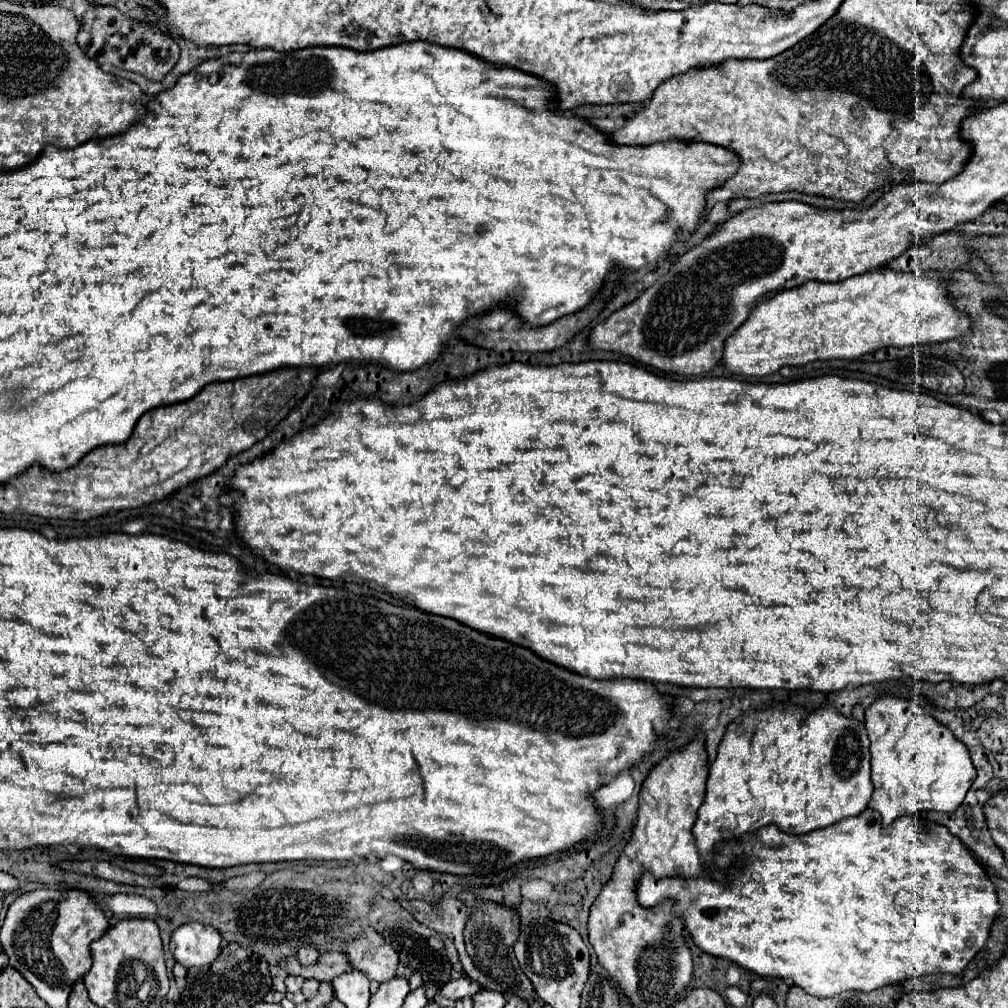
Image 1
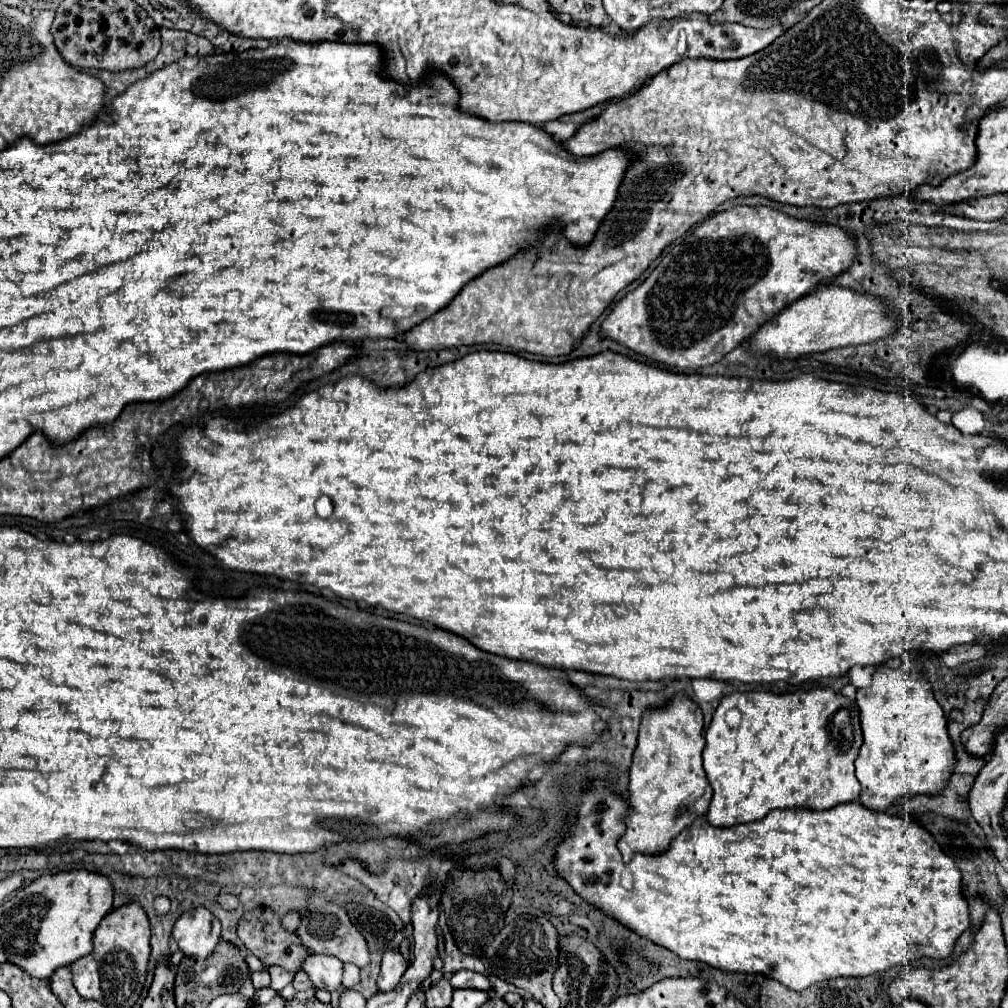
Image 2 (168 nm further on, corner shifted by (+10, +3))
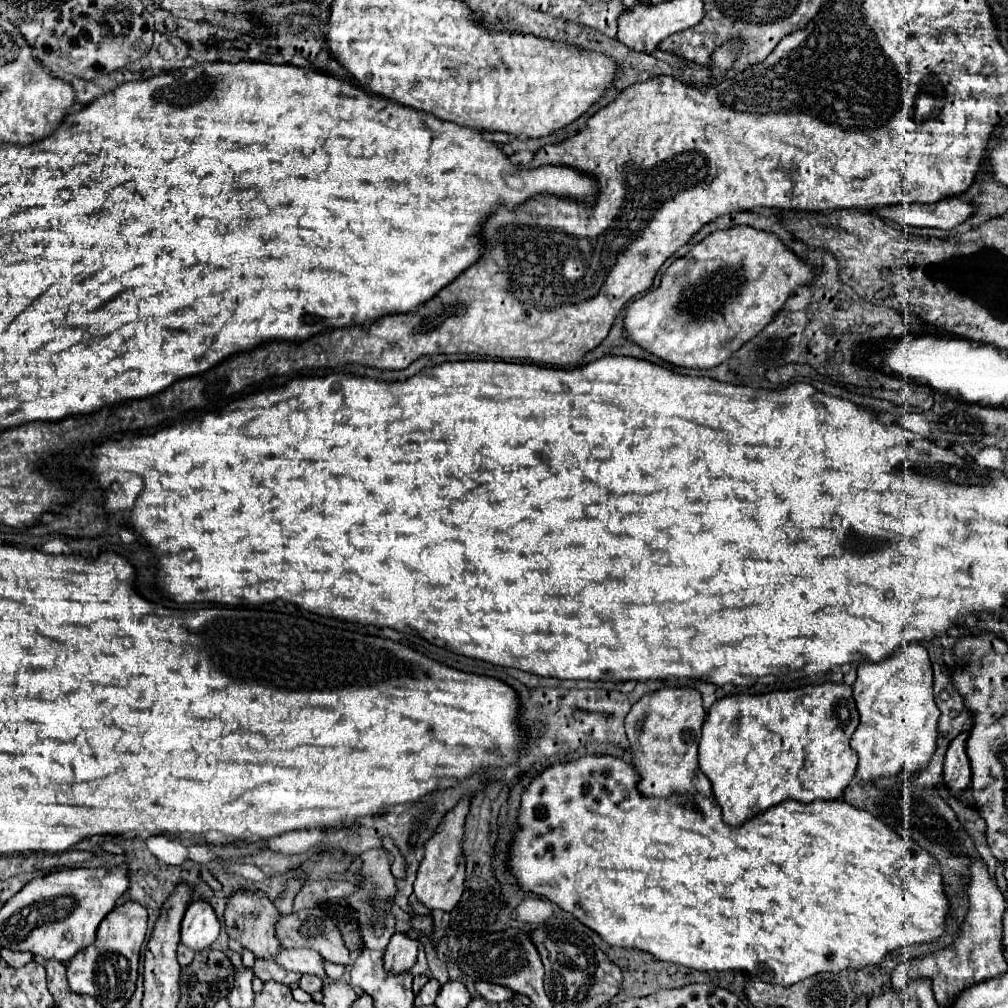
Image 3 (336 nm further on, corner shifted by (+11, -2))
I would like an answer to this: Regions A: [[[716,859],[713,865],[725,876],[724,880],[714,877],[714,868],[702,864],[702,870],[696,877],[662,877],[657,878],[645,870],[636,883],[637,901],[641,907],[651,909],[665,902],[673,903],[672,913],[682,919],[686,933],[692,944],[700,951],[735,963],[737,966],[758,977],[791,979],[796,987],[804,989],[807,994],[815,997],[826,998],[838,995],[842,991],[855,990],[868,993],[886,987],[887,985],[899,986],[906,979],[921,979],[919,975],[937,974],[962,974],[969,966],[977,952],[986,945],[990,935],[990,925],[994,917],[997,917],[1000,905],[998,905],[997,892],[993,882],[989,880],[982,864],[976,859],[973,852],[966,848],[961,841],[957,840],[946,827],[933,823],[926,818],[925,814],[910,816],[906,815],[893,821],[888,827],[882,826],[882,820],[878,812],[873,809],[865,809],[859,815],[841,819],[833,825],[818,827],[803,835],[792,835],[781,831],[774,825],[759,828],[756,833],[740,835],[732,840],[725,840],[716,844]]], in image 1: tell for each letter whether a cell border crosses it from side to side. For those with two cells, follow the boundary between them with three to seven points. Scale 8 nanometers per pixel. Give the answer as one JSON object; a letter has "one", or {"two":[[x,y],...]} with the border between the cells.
{"A":"one"}

